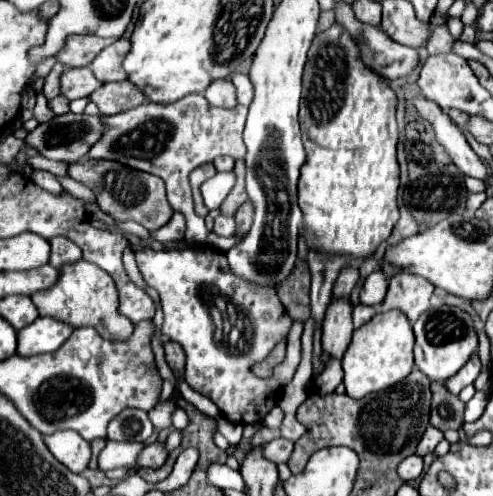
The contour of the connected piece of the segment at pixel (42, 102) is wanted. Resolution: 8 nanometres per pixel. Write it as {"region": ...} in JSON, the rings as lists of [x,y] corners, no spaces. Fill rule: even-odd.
{"region":[[[40,93],[38,95],[38,103],[36,103],[36,107],[34,107],[34,119],[38,121],[38,123],[48,123],[48,121],[52,121],[56,115],[54,115],[54,111],[50,109],[50,105],[48,105],[48,99]]]}

